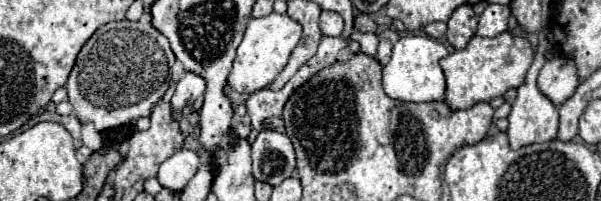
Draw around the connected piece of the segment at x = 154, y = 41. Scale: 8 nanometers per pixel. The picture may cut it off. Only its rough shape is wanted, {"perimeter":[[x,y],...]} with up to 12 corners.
{"perimeter":[[148,20],[108,22],[66,84],[98,132],[150,118],[176,56]]}

